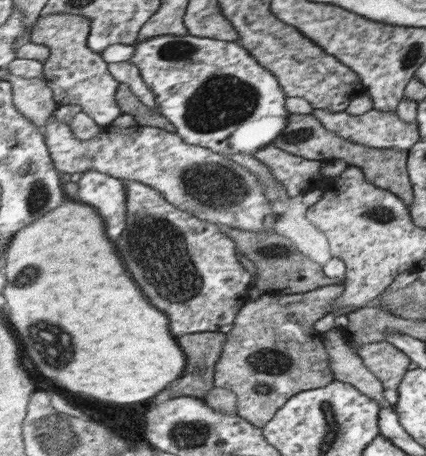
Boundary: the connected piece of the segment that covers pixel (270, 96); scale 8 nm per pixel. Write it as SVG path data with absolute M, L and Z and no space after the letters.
M161 35L135 44L130 62L139 68L145 85L156 98L159 112L174 126L184 142L206 147L222 155L258 152L282 135L290 117L286 109L286 90L269 69L259 65L255 57L238 42L207 37Z

